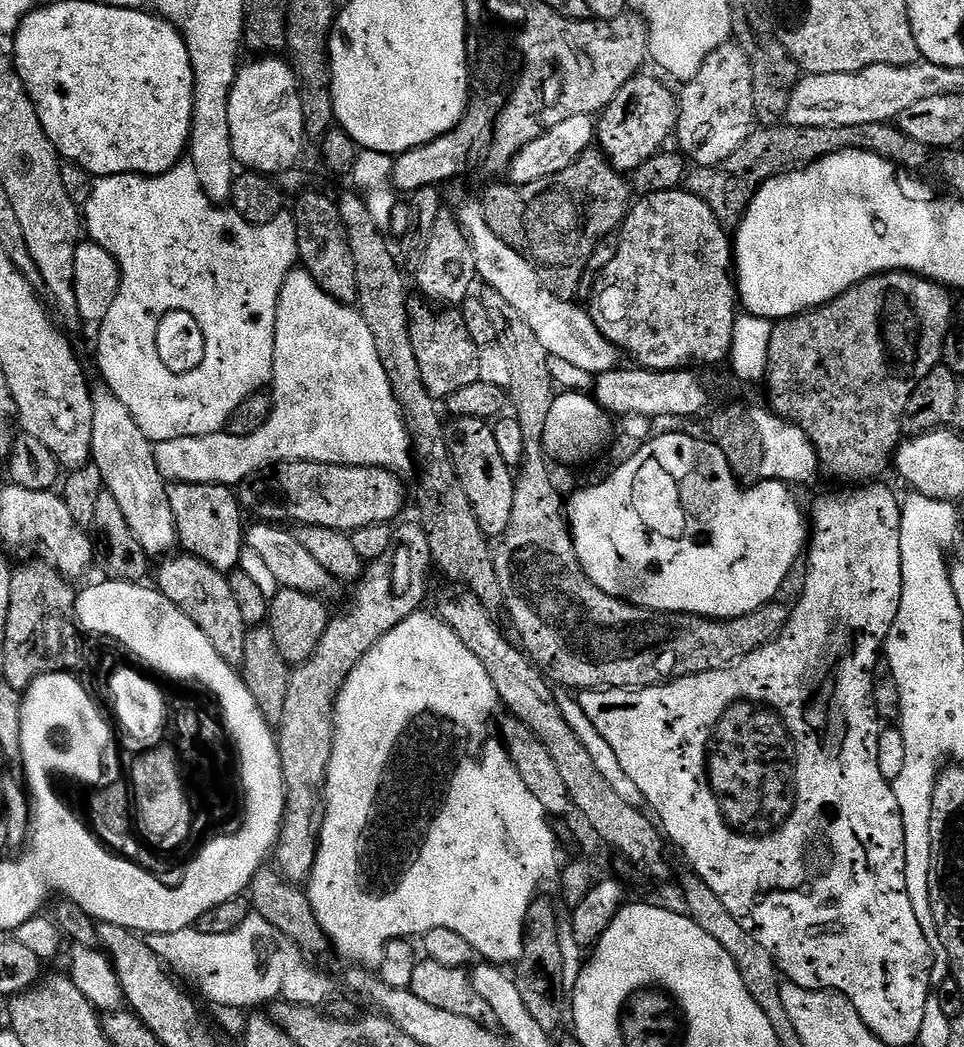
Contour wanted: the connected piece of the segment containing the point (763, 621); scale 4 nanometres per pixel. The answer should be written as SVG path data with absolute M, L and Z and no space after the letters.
M485 287L483 291L479 293L480 301L490 313L498 343L506 350L506 359L510 361L510 386L507 395L510 397L511 411L522 426L524 439L524 458L514 490L514 518L510 520L510 526L505 530L500 542L504 544L497 543L494 548L500 600L508 607L517 634L524 639L524 651L541 669L553 668L557 678L576 688L575 690L635 690L652 688L655 684L667 684L670 680L681 680L683 676L728 668L737 660L744 659L754 650L775 640L788 621L790 608L787 603L763 604L758 610L733 620L712 620L708 616L692 616L689 612L655 612L649 608L637 608L635 604L619 600L594 586L574 550L572 530L568 527L566 515L566 500L565 497L560 497L560 492L548 473L549 461L542 447L546 418L550 414L552 401L558 395L554 387L554 368L550 363L548 351L546 346L542 346L542 342L538 342L534 330L526 326L526 318L522 318L522 314L518 314L518 310L514 310L514 306L510 306L510 302L506 302L506 298L498 294L498 290Z

